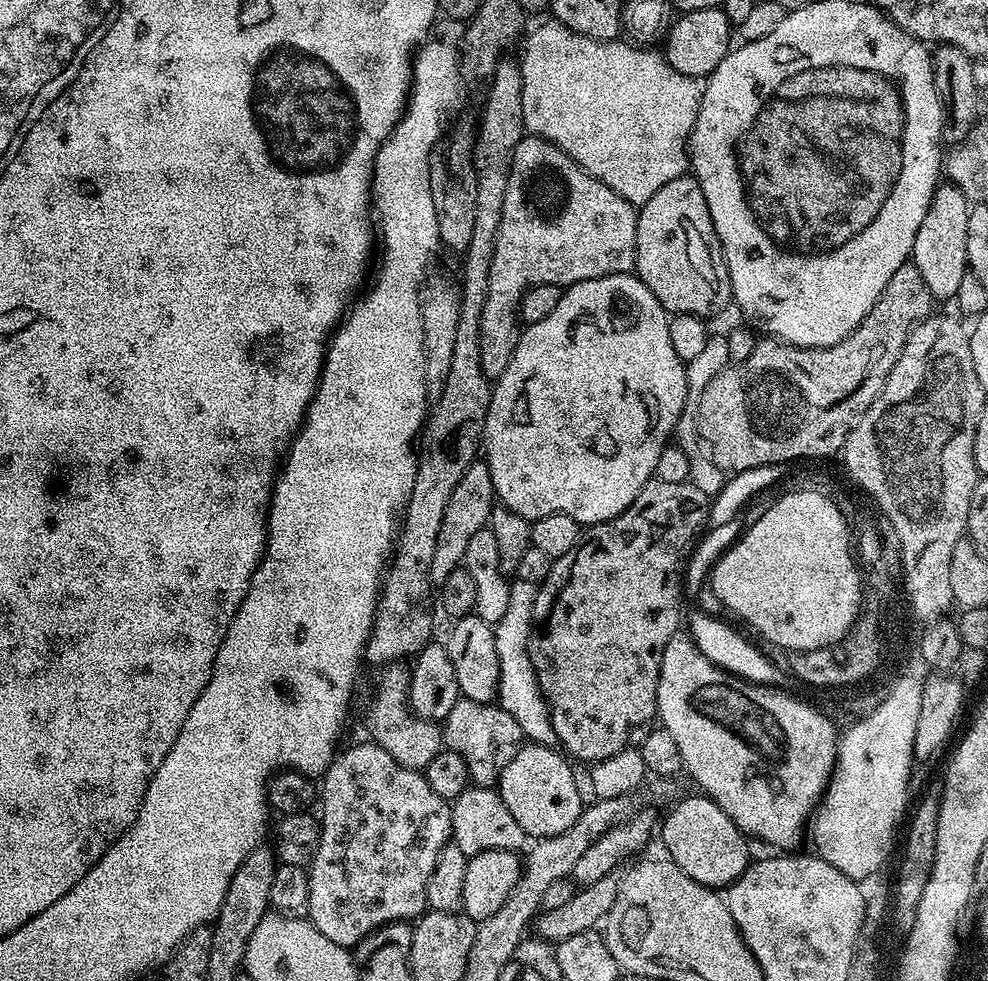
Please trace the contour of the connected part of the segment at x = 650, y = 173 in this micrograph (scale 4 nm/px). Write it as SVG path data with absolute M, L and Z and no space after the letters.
M547 22L541 28L536 28L532 32L532 37L528 40L528 61L523 61L524 69L524 127L533 136L540 136L544 140L549 140L551 144L556 144L578 166L582 166L591 176L598 178L614 194L626 198L634 206L645 204L666 182L674 178L685 175L690 168L690 141L692 139L692 127L698 118L698 110L702 106L702 94L708 85L707 79L702 76L687 76L678 74L668 65L667 59L659 51L649 50L644 46L637 46L632 42L614 40L595 40L589 36L578 34L570 30L564 24Z

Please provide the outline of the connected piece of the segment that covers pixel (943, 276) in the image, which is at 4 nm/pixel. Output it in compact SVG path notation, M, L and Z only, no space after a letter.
M951 182L941 183L932 195L926 218L922 218L922 226L918 226L910 260L918 266L926 286L930 286L937 301L951 301L962 283L962 274L968 271L966 218L969 207L970 201L964 196L964 191Z

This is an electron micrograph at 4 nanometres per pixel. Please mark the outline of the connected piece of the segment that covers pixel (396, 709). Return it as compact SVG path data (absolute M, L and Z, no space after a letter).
M397 662L387 669L380 680L372 701L368 704L368 728L372 731L371 739L398 762L398 766L422 770L442 750L442 728L439 723L423 720L415 716L408 707L409 669Z

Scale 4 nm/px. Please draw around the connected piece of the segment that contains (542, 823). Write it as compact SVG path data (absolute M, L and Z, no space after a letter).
M529 743L501 767L498 791L502 802L506 802L506 810L514 814L518 826L522 826L530 838L562 834L570 830L570 826L574 826L580 816L580 788L576 785L576 776L571 766L555 747Z

